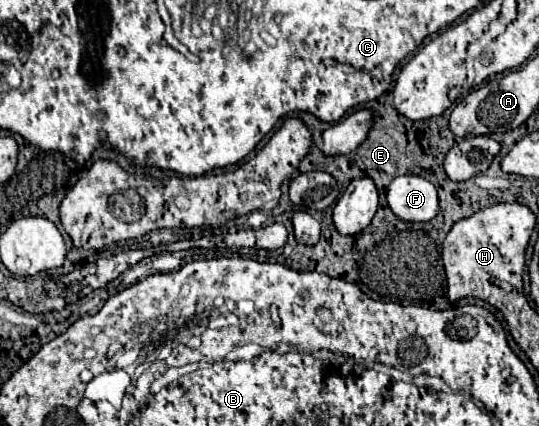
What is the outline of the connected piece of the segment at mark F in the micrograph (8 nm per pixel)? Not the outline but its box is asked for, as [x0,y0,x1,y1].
[387,175,439,221]

